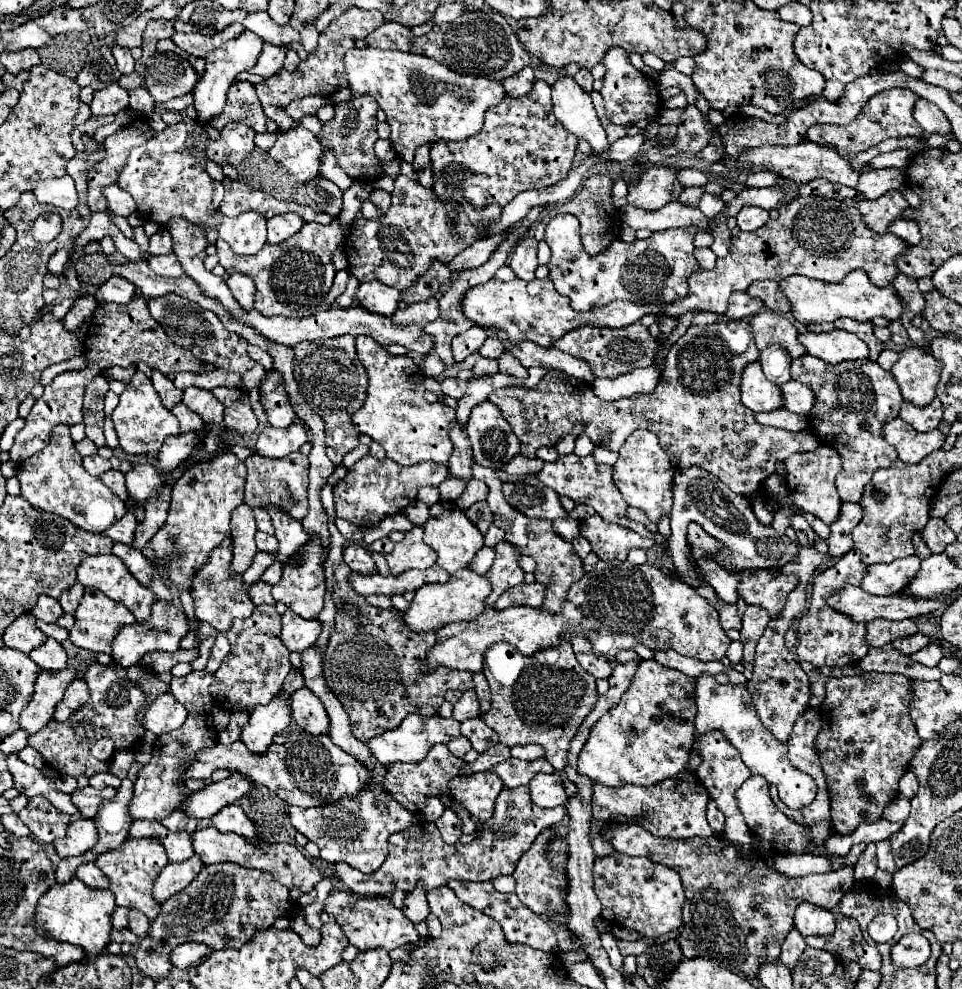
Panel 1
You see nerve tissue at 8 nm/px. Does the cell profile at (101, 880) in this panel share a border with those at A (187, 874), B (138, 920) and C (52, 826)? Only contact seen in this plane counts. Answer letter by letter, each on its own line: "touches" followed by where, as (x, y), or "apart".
A: apart
B: apart
C: apart

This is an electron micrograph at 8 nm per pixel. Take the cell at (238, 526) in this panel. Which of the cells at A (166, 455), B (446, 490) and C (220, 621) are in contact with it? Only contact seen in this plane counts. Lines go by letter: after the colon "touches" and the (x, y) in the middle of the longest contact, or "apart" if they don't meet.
A: apart
B: apart
C: touches (232, 558)

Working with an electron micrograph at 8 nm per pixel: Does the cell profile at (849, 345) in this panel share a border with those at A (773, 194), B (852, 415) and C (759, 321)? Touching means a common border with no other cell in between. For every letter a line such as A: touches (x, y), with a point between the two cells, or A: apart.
A: apart
B: touches (834, 363)
C: touches (800, 343)

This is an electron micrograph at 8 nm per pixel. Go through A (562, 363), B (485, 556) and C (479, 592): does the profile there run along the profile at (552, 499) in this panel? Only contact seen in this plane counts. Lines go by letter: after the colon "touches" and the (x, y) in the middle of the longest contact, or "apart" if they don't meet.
A: apart
B: apart
C: apart

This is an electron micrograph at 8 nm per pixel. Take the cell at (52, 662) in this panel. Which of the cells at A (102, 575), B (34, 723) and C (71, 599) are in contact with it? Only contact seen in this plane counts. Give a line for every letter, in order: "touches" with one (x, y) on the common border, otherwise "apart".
A: apart
B: touches (55, 670)
C: apart

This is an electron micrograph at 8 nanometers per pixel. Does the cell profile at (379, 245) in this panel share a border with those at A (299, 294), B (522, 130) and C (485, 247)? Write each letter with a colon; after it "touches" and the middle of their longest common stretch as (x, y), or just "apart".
A: touches (347, 236)
B: touches (540, 188)
C: touches (472, 244)

